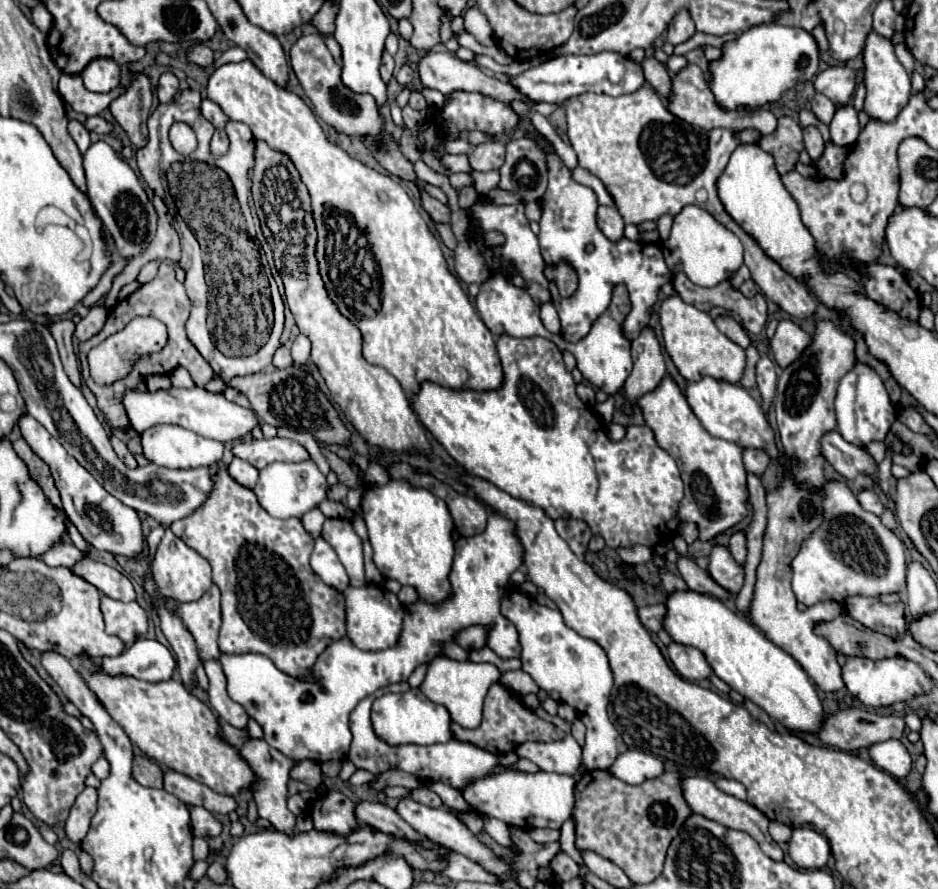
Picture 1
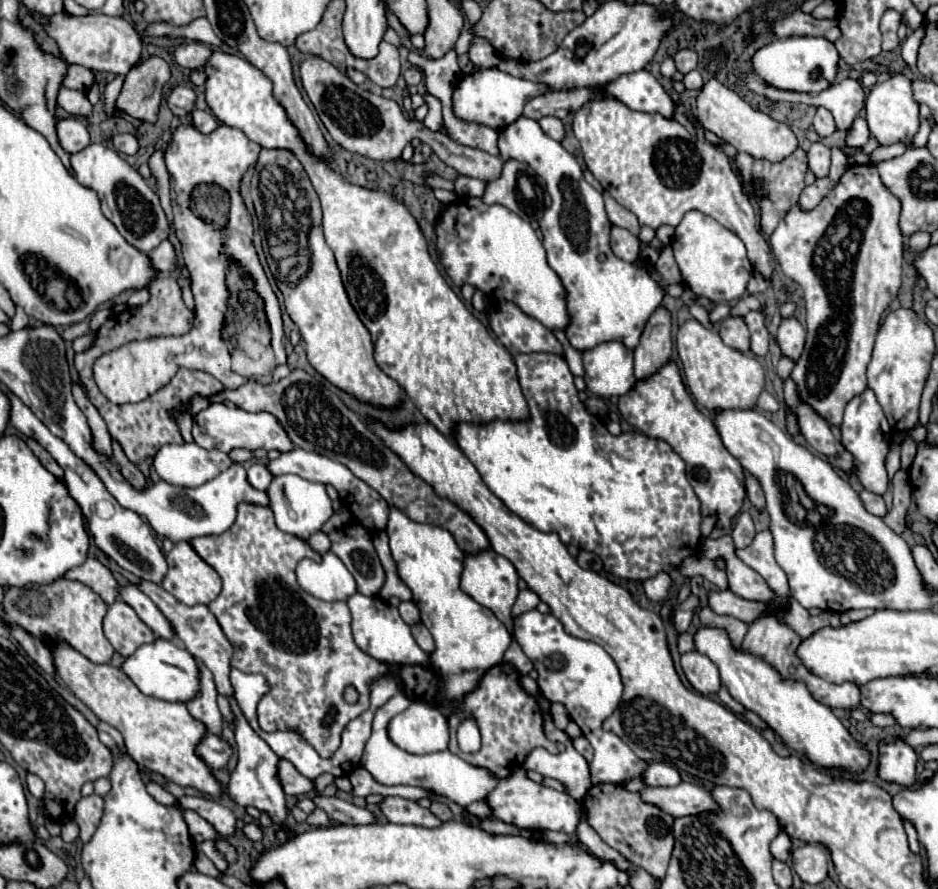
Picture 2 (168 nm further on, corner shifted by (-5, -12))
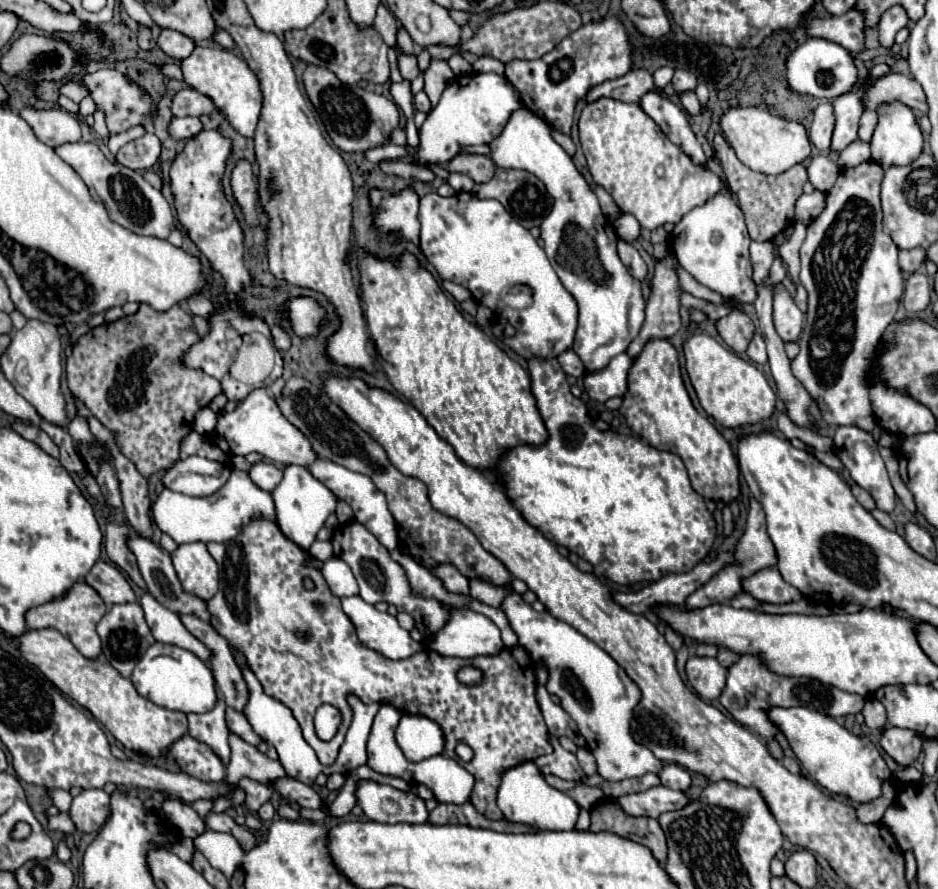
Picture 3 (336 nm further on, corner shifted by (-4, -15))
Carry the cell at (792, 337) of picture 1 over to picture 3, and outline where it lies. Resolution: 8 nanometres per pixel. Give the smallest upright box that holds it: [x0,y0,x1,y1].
[774,282,804,342]

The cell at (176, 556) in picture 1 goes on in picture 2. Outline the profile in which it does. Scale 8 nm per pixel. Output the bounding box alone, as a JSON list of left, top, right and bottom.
[161,541,221,605]

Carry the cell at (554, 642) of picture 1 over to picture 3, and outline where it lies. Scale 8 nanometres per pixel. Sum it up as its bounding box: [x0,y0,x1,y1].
[500,592,664,780]

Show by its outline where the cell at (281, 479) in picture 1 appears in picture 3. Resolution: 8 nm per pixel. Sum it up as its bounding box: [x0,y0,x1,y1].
[272,466,336,550]

